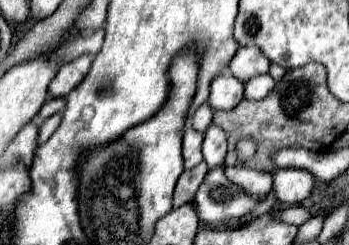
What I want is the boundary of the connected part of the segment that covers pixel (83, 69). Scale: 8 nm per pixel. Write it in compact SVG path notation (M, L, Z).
M81 55L71 63L65 63L57 73L57 77L51 81L49 93L55 97L65 97L71 89L75 89L83 81L83 77L91 67L91 61L93 61L93 55Z

